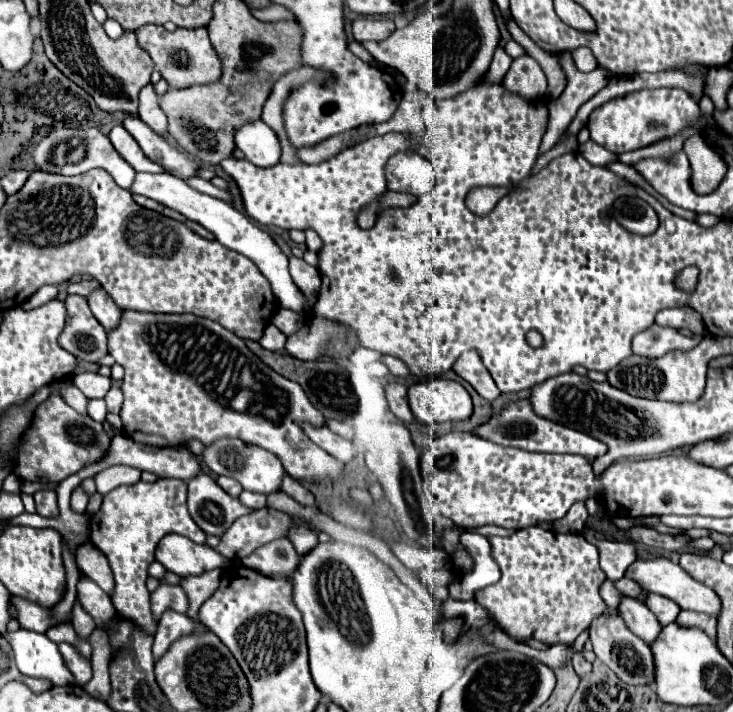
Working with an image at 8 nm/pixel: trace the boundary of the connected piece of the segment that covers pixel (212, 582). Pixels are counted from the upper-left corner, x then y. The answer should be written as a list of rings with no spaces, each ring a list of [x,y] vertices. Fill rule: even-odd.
[[[210,570],[200,576],[182,578],[180,586],[190,594],[190,604],[192,604],[192,610],[188,610],[188,616],[194,616],[194,620],[198,620],[196,612],[198,612],[200,604],[218,588],[220,574],[222,574],[222,570]]]

